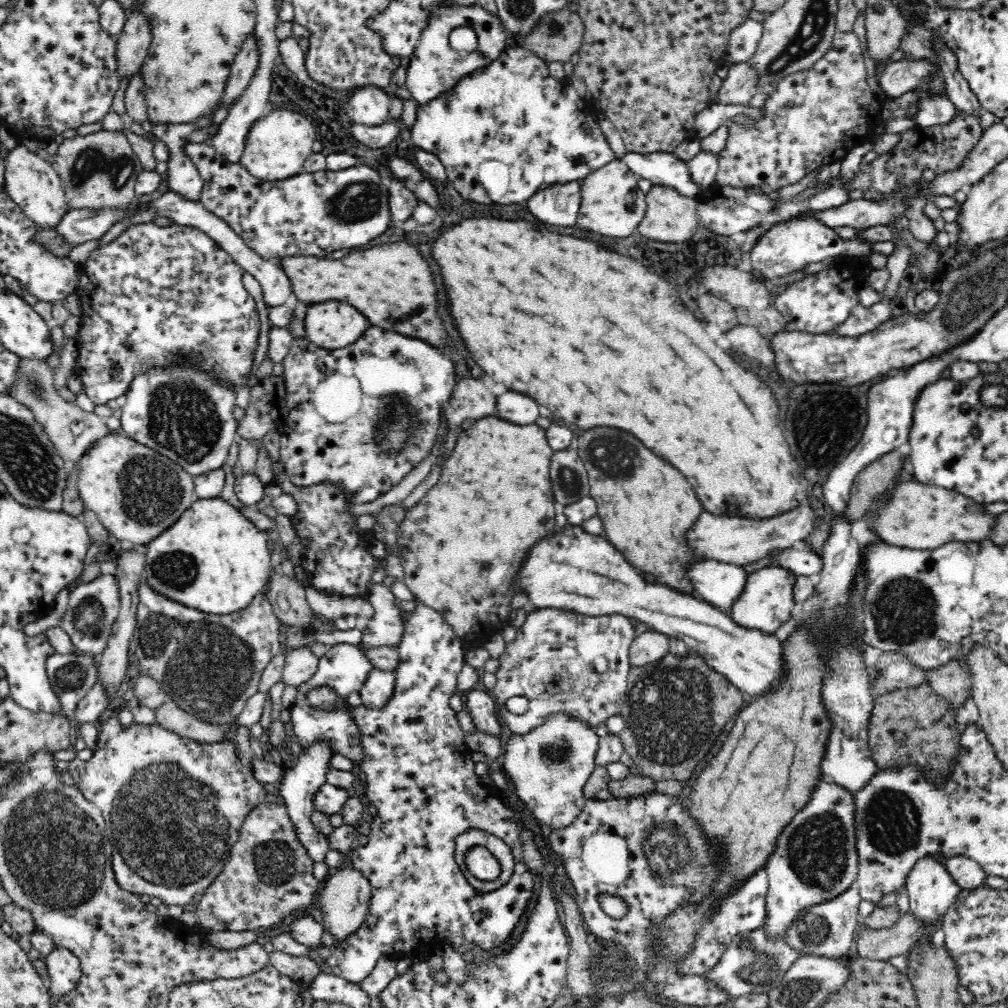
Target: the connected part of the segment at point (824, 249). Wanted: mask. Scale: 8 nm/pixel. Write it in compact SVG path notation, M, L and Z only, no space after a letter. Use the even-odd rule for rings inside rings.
M814 207L798 211L784 221L777 218L768 225L768 230L751 249L752 269L759 276L766 276L774 281L784 274L800 271L806 264L823 262L825 258L832 260L839 256L869 258L874 254L874 244L859 239L844 240L834 231L826 227L815 217Z

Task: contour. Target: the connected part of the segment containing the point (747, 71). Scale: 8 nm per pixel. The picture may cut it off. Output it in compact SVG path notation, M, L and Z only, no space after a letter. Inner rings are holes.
M748 63L732 64L728 74L722 79L717 93L710 95L708 104L721 105L748 104L758 90L758 77L754 69L748 67Z

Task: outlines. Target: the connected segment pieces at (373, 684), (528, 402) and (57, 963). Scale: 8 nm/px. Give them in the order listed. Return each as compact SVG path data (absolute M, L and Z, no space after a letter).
M373 667L364 680L364 686L359 690L364 707L368 709L384 707L394 694L394 680L393 671Z
M510 391L498 395L494 404L494 415L514 425L524 426L536 422L540 412L538 404L532 398Z
M54 946L43 961L52 981L49 992L62 996L76 989L82 976L82 969L80 969L81 960L72 951Z

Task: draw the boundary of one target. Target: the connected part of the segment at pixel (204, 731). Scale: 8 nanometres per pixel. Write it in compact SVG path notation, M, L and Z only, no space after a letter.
M167 699L154 711L156 722L161 728L179 736L190 738L200 743L214 743L225 740L224 727L200 721L188 712L181 710L174 702Z

